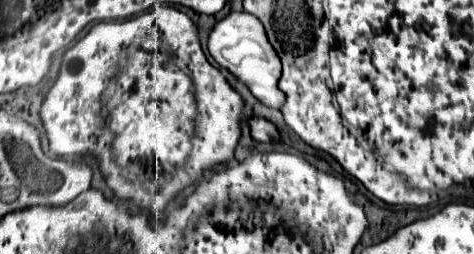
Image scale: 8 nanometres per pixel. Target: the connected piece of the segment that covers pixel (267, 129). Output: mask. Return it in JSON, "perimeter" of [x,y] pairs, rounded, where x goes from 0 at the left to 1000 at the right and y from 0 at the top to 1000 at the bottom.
{"perimeter":[[[530,465],[525,496],[530,496],[530,535],[542,559],[589,559],[593,551],[584,496],[559,465]]]}

